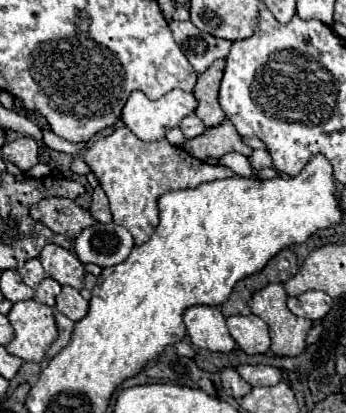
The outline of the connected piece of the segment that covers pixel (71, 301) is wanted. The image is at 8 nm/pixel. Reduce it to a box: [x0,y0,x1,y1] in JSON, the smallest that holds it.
[57,286,89,322]

